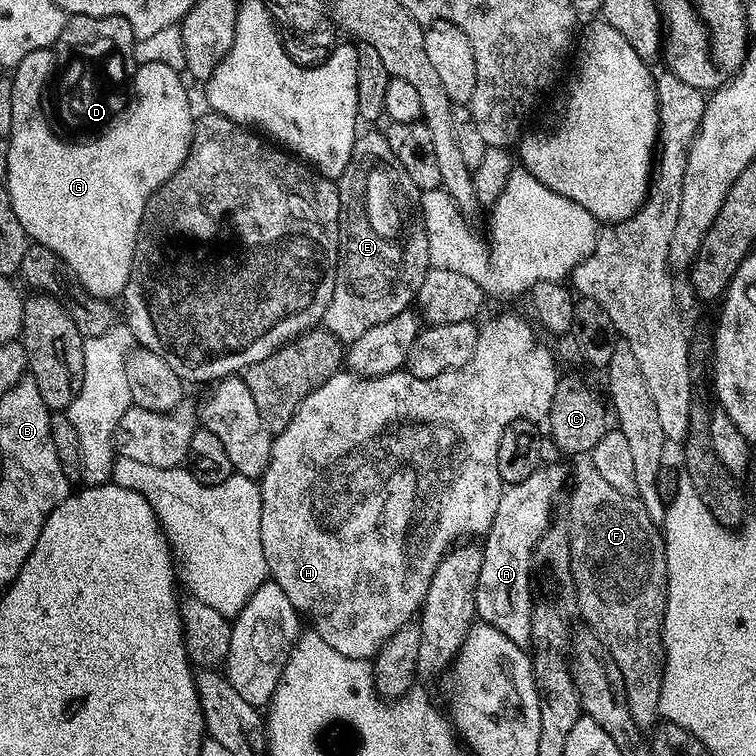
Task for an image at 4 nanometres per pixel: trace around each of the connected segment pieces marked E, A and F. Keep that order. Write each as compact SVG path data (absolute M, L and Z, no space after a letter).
M383 131L357 135L350 162L338 181L340 190L340 225L338 226L338 266L334 294L324 311L323 327L340 340L351 342L362 338L366 330L387 322L394 314L413 307L418 290L429 270L428 243L424 215L420 213L420 189L410 182L410 174L402 170L402 162L394 158L390 142Z
M560 464L541 466L517 484L505 487L502 498L498 502L498 514L494 514L494 522L483 541L484 557L480 581L476 583L476 615L483 623L494 626L510 638L510 642L521 646L527 645L532 638L532 551L548 525L553 523L552 507L556 504L556 495L564 488L564 468Z
M585 466L576 472L576 485L568 500L566 523L570 570L574 574L579 619L588 623L585 625L604 643L605 652L610 654L610 658L614 658L626 686L630 718L634 718L640 729L651 729L658 720L658 698L664 677L662 629L668 597L668 575L661 529L657 521L646 514L643 504L636 496L618 494L618 490L614 490L614 486L610 486L610 482L606 482L606 478L602 478L602 474L598 474L598 470L591 466Z

